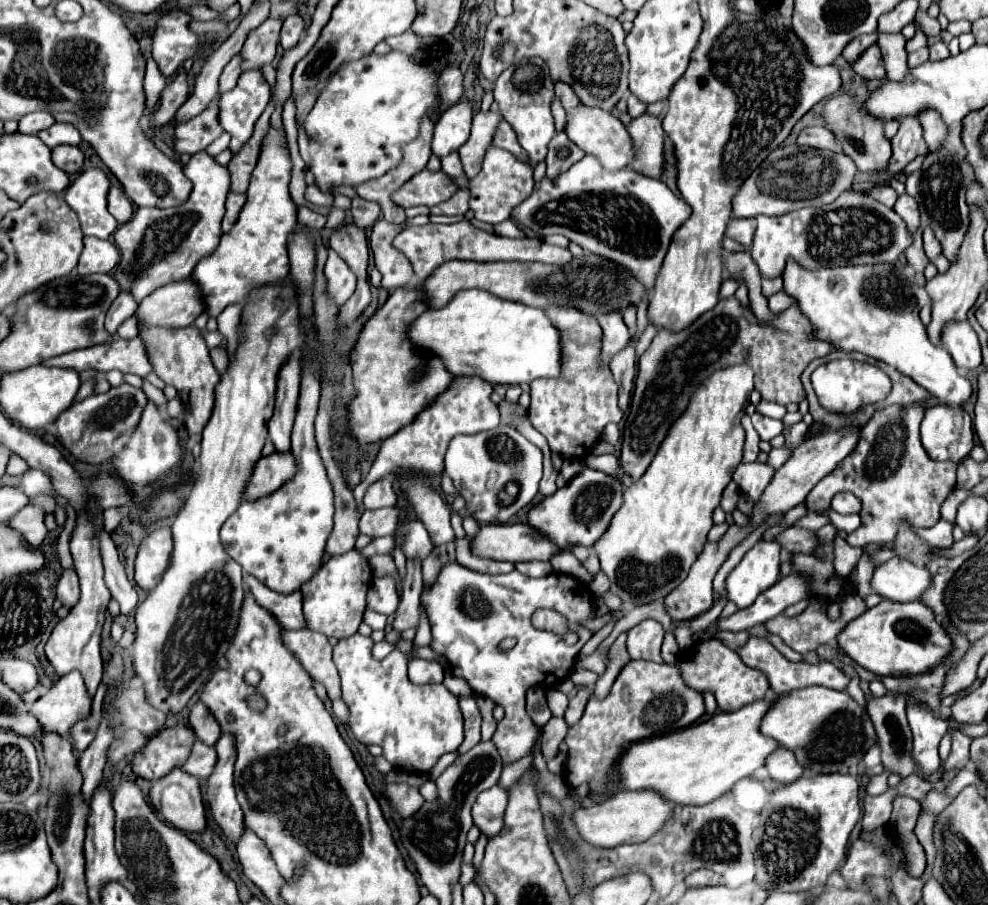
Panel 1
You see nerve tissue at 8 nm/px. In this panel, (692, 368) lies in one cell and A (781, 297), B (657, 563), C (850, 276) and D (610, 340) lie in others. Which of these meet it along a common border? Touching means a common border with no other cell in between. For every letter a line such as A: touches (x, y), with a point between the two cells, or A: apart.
A: touches (785, 310)
B: touches (687, 405)
C: touches (815, 327)
D: apart

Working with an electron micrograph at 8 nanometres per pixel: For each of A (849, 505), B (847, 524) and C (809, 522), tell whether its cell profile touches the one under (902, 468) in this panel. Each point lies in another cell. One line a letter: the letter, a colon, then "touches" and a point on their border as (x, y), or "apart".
A: touches (853, 494)
B: touches (857, 527)
C: touches (817, 510)

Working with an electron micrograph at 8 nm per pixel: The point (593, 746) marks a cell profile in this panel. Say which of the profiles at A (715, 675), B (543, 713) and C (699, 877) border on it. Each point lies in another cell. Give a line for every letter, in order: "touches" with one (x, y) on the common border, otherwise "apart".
A: touches (685, 681)
B: apart
C: apart

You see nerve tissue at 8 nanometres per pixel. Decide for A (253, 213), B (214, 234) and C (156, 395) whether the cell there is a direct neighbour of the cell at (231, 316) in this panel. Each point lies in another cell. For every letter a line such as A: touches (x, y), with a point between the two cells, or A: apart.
A: touches (225, 308)
B: apart
C: apart

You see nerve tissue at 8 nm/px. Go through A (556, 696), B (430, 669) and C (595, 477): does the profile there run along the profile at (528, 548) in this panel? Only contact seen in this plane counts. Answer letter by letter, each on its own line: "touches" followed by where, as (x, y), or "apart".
A: apart
B: apart
C: touches (543, 536)

